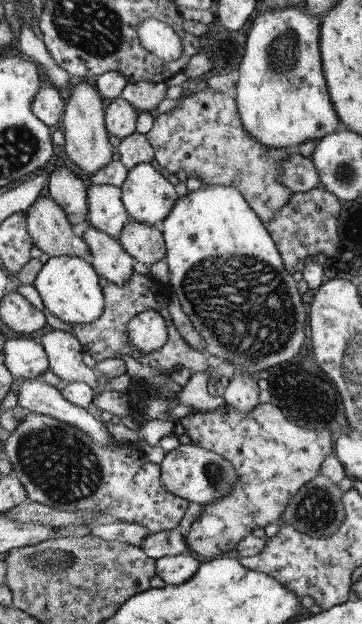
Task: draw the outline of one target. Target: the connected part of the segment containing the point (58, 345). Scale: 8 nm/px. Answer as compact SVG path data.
M52 330L41 340L50 361L50 369L61 380L85 382L88 386L99 387L99 376L82 360L83 344L72 332Z

